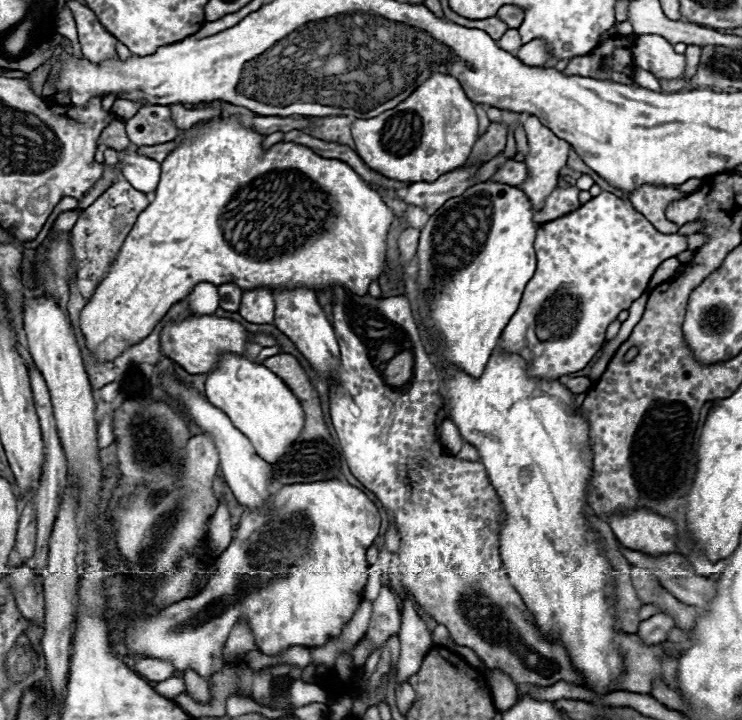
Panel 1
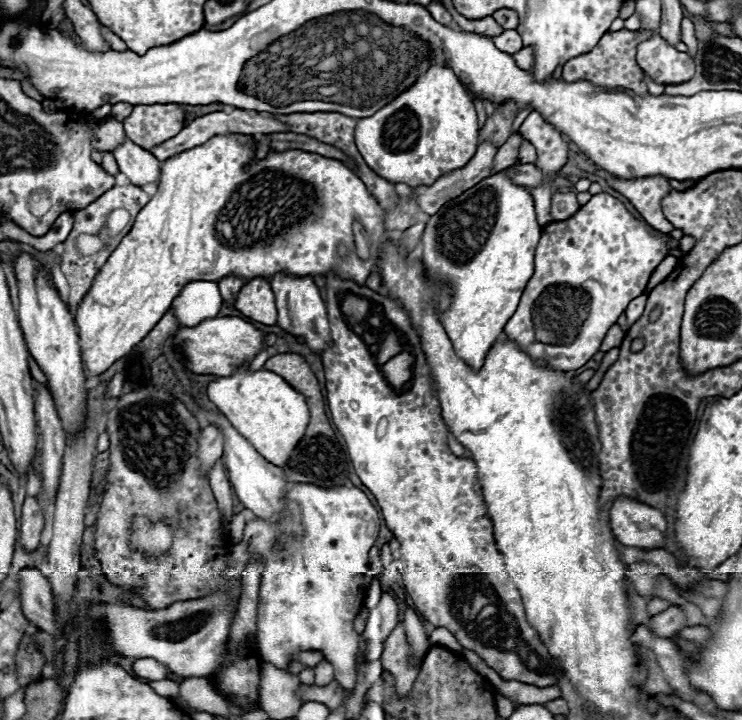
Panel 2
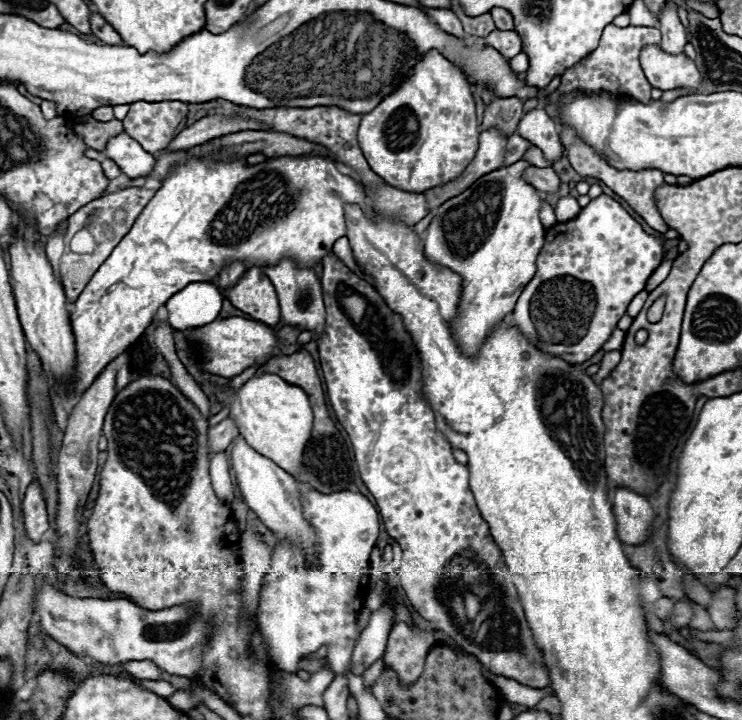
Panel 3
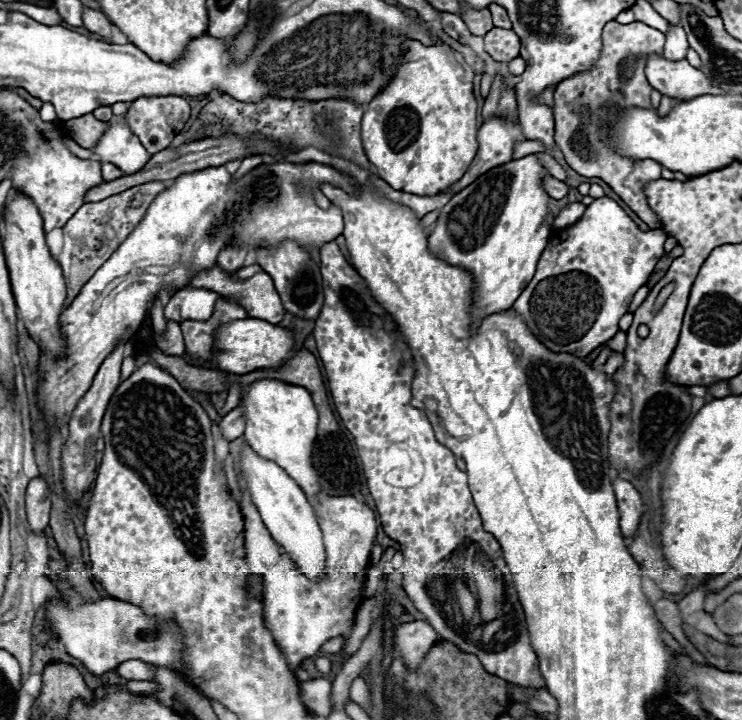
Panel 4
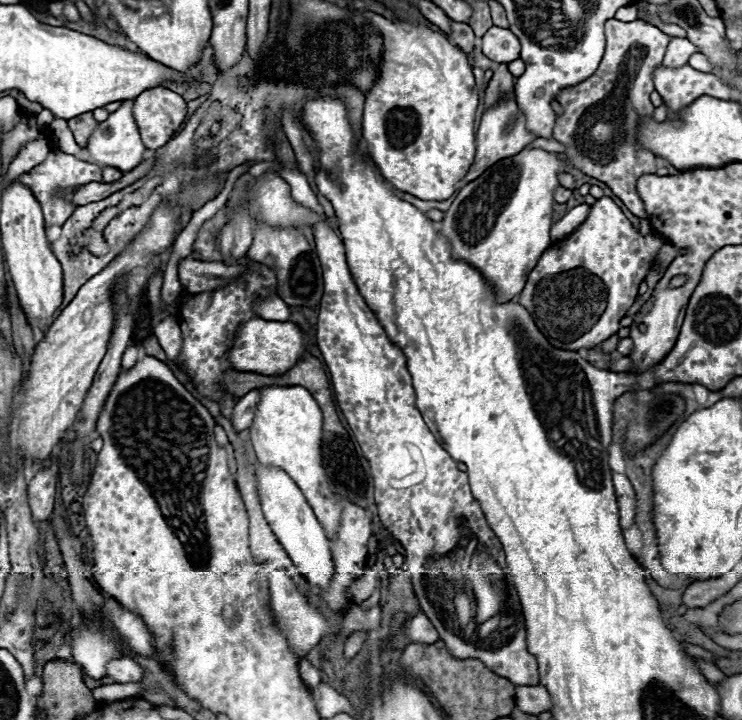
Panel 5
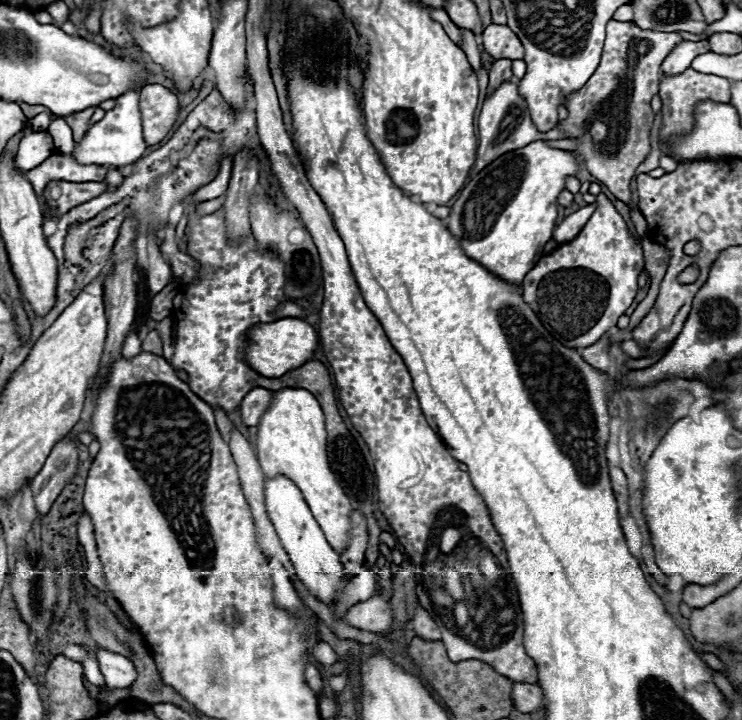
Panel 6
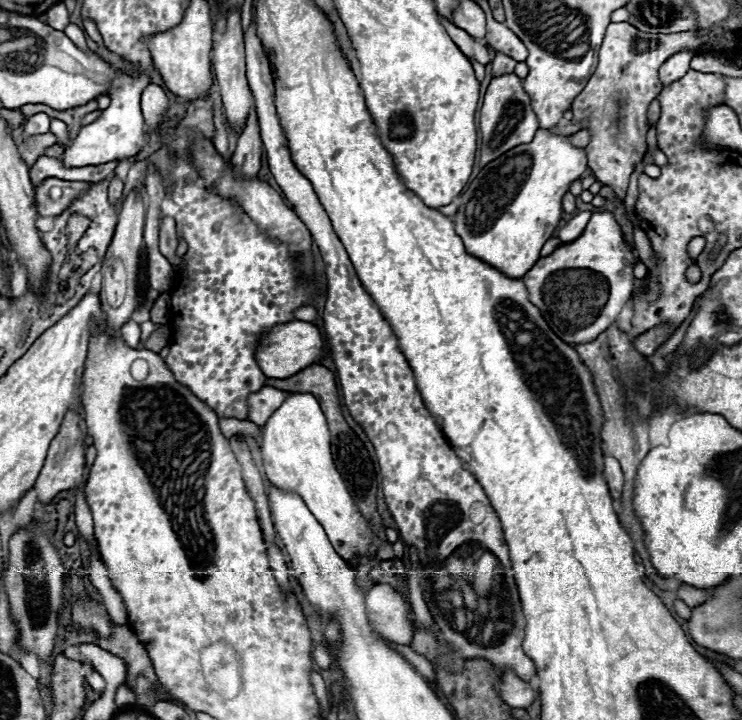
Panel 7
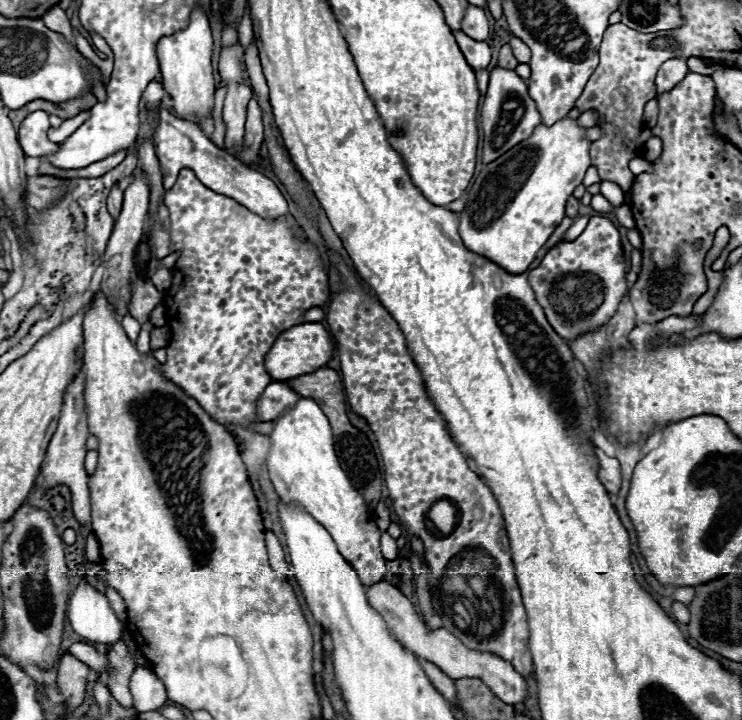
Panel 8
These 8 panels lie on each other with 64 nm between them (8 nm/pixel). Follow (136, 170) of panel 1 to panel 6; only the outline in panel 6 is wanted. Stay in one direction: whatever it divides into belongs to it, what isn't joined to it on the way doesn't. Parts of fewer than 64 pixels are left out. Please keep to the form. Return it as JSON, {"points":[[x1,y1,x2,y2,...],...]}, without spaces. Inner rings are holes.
{"points":[[126,92,124,96,116,98,114,110,106,112,106,116,92,124,86,136,80,144,76,144,74,158,80,164,100,164,100,166,130,166,138,162,146,150,144,138,142,138,142,124,140,124,140,112,138,112,138,92]]}

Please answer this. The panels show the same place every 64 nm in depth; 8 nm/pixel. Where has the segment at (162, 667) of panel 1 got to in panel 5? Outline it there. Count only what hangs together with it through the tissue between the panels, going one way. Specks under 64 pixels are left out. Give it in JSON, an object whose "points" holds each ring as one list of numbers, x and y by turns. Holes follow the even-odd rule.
{"points":[[120,658,120,660,112,660,108,664,108,676,118,682,140,682,144,678,144,672,140,668,138,662,134,662,132,658]]}

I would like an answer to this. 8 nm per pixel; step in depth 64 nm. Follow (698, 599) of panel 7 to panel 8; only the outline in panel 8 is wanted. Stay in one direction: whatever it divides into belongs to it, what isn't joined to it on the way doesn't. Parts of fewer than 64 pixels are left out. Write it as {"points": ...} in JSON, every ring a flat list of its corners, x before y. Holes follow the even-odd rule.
{"points":[[680,586,680,588,674,592,674,596,672,596,672,598,688,606,688,604,694,600,694,594,696,594,696,592,694,592,694,588,690,588,690,586]]}

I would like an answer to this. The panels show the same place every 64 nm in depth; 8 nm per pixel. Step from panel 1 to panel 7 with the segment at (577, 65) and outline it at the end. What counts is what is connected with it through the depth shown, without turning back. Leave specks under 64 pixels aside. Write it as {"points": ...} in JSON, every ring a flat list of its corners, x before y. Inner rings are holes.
{"points":[[612,22,606,30,602,48,600,48,600,70,592,74,586,88,574,98,570,110,574,114,572,124,588,120,584,130,592,134,590,142,584,146,588,168,598,182,610,186,620,200,624,200,630,174,634,166,646,154,646,132,648,122,648,104,660,94,658,68,668,60,668,56,692,48,698,52,718,52,712,42,718,34,726,30,712,30,704,38,696,38,694,30,674,32,674,34,646,34,628,22]]}

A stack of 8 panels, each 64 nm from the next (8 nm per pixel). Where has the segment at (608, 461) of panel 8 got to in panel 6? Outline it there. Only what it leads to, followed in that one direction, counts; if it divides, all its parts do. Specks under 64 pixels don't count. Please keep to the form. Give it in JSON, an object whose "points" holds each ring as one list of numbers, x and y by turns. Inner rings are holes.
{"points":[[610,466,610,480,612,480,614,496,618,500,620,516,628,516,628,482,626,482,624,472,616,466]]}

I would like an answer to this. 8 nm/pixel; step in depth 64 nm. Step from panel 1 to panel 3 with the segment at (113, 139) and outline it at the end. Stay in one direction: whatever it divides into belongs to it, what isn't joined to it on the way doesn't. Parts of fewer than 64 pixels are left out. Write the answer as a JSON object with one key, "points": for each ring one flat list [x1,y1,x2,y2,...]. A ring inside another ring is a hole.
{"points":[[82,116,78,118,76,132,84,136,84,142,94,148,94,150,104,150,108,140,118,136,122,132,122,122,120,120,110,120,110,122,98,122,92,116]]}

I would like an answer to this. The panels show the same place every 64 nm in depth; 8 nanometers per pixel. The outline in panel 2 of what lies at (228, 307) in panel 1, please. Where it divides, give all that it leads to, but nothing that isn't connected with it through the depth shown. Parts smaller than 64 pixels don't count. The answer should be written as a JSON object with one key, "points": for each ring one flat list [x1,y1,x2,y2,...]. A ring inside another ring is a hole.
{"points":[[228,276,228,278,220,280,218,286,220,286,220,294,222,294,224,304,234,306,234,304,236,304,236,296,238,296,238,292,240,292,240,288,242,288,244,284,242,284,242,280,240,280,238,276]]}

